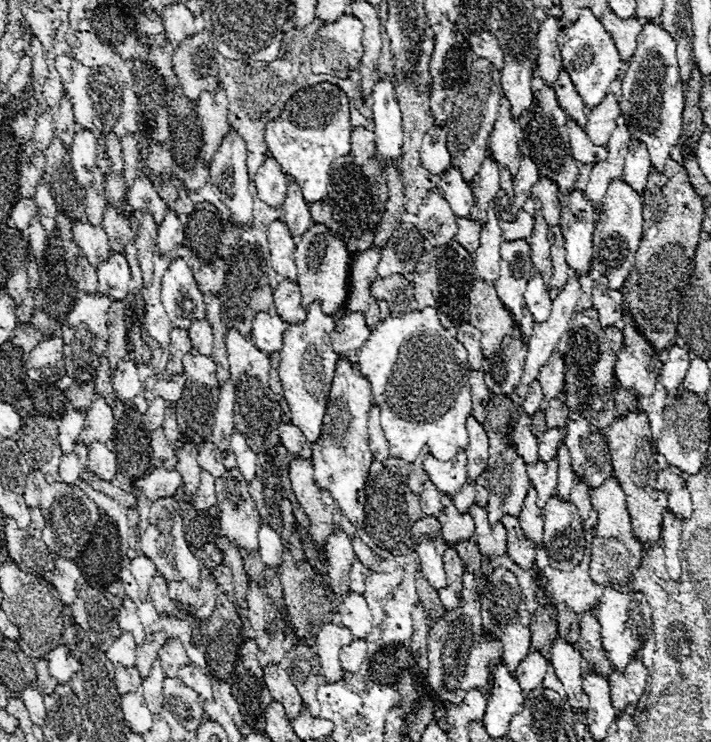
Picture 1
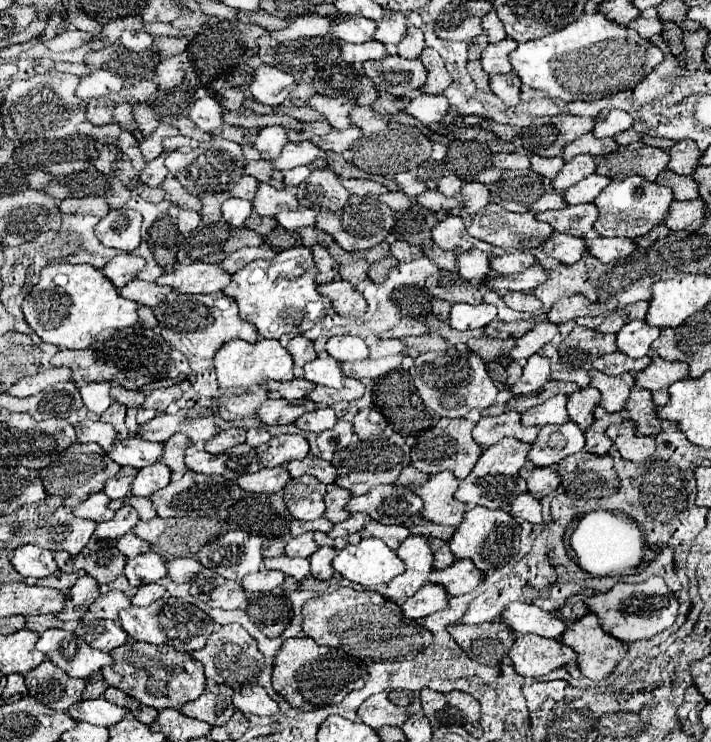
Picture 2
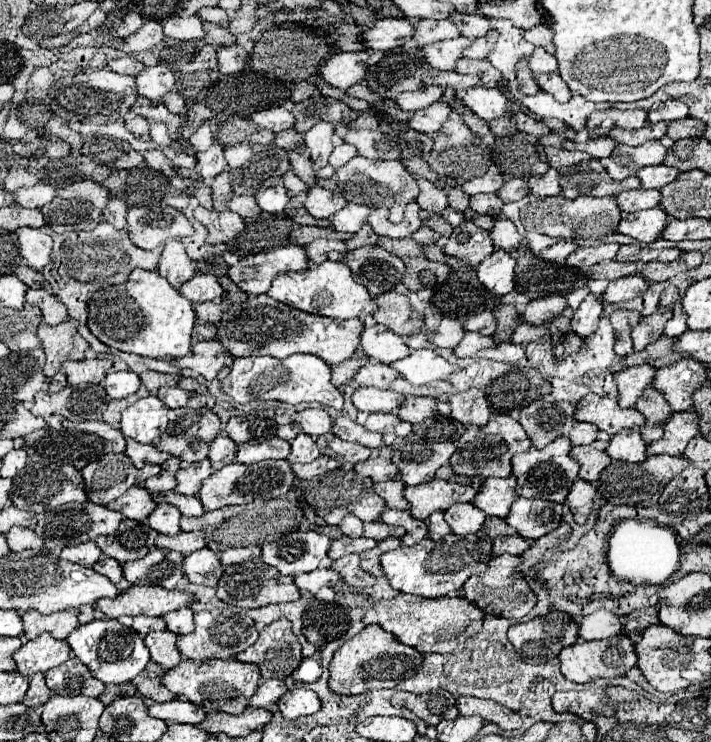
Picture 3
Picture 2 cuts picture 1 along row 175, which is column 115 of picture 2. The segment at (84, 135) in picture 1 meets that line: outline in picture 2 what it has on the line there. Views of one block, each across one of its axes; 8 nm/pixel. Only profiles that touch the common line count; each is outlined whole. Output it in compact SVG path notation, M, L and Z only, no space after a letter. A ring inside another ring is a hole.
M94 70L90 76L80 78L80 86L76 90L78 98L90 100L90 98L106 98L114 92L120 92L124 86L124 78L110 70Z

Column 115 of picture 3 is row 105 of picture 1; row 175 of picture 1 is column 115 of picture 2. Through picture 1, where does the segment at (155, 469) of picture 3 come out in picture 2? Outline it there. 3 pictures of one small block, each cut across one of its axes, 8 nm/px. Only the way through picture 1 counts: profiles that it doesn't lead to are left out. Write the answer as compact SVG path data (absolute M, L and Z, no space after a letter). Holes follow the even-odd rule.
M64 452L58 464L44 468L40 474L42 474L42 482L44 482L46 492L62 496L64 506L74 508L74 506L82 504L86 498L90 498L90 494L100 492L104 488L104 484L108 482L108 478L116 476L118 470L120 470L120 466L106 452L100 452L100 454L94 454L94 452L92 454L90 452Z

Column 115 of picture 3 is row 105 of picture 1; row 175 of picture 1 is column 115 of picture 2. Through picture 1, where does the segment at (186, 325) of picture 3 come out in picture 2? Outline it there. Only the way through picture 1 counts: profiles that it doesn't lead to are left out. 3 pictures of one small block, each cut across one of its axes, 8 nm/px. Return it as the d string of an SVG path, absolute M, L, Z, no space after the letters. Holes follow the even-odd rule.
M54 264L42 270L40 282L32 288L32 292L24 298L22 304L26 322L34 328L34 332L48 344L72 350L86 350L94 344L96 336L106 328L126 328L138 322L138 302L130 302L118 294L114 284L104 276L102 270L90 264Z

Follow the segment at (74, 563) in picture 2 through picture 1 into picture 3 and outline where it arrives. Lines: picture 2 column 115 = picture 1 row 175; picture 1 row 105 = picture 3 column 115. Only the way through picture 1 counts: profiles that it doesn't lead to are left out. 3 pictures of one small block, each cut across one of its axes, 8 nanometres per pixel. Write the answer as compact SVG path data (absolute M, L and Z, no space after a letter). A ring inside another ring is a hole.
M122 520L116 534L98 536L96 544L102 550L102 554L124 564L124 562L140 560L142 556L146 556L148 550L154 546L156 538L158 538L158 532L152 530L148 522Z

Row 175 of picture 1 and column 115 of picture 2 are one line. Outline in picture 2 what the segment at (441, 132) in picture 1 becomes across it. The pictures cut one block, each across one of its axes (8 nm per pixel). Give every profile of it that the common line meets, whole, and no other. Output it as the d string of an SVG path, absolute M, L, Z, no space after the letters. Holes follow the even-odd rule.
M86 420L76 428L76 432L78 432L78 442L96 442L104 450L110 450L114 446L114 440L116 440L114 426L106 424L106 422Z

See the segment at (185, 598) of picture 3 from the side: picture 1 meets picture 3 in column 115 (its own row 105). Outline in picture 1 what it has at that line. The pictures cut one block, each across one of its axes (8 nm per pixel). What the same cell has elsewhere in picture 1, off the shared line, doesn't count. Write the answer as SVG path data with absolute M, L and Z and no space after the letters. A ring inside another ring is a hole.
M606 94L602 104L598 104L598 108L590 110L588 114L588 124L586 124L586 134L590 136L590 140L598 146L606 146L614 128L616 128L616 120L620 118L620 106L614 94Z

